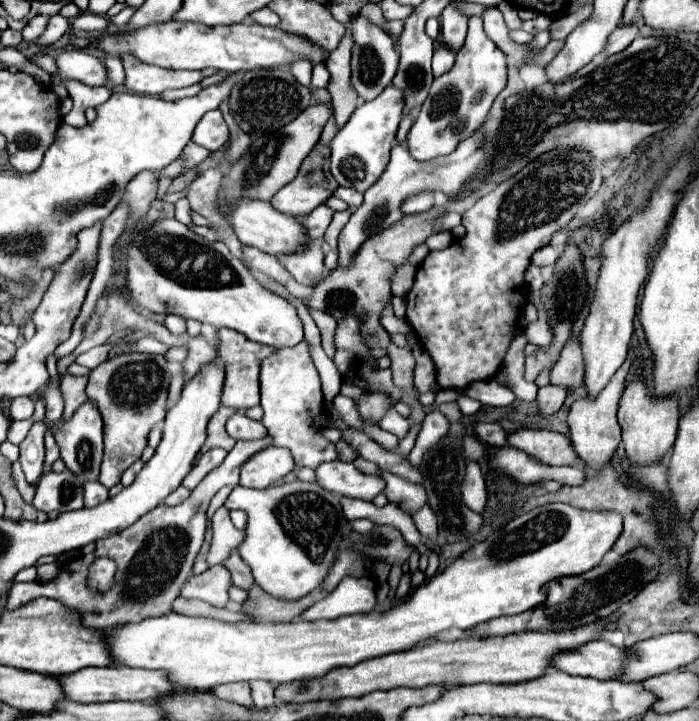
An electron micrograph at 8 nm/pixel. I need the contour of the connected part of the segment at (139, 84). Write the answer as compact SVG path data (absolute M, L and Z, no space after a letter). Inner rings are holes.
M123 56L123 66L125 66L125 86L129 92L135 94L149 94L149 96L159 96L165 90L171 88L185 88L191 84L201 82L203 78L215 74L215 70L163 70L159 66L147 66L141 64L133 56Z

